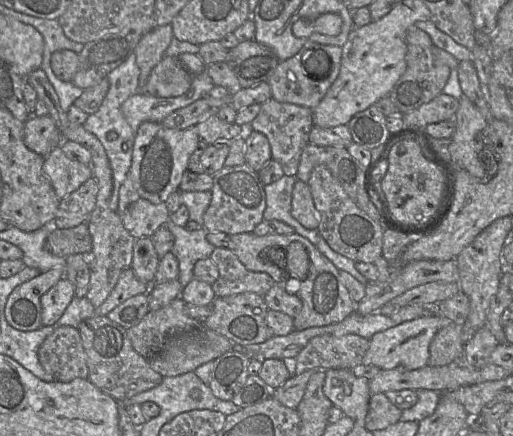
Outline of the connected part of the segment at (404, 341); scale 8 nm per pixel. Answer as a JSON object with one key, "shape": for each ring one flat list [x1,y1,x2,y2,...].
{"shape":[[426,314,411,321,374,334,362,364,374,365,381,370,405,368,415,370,428,365,429,345,436,332,446,325,448,320,440,314]]}

